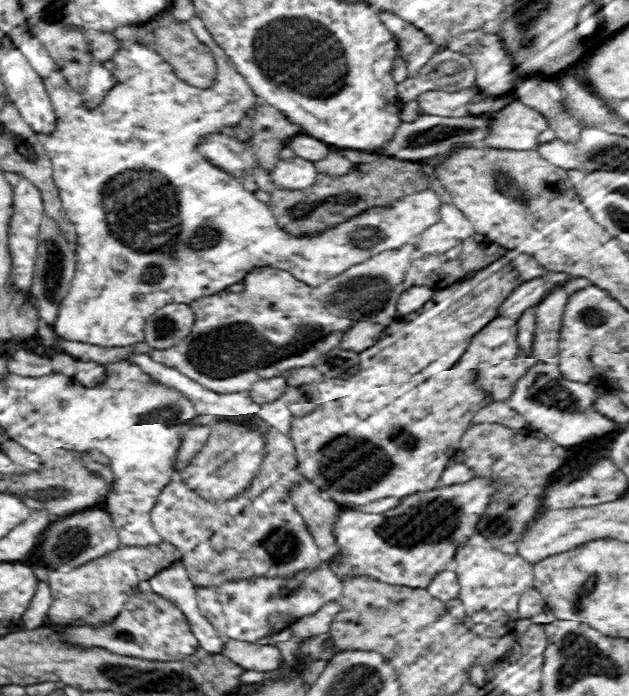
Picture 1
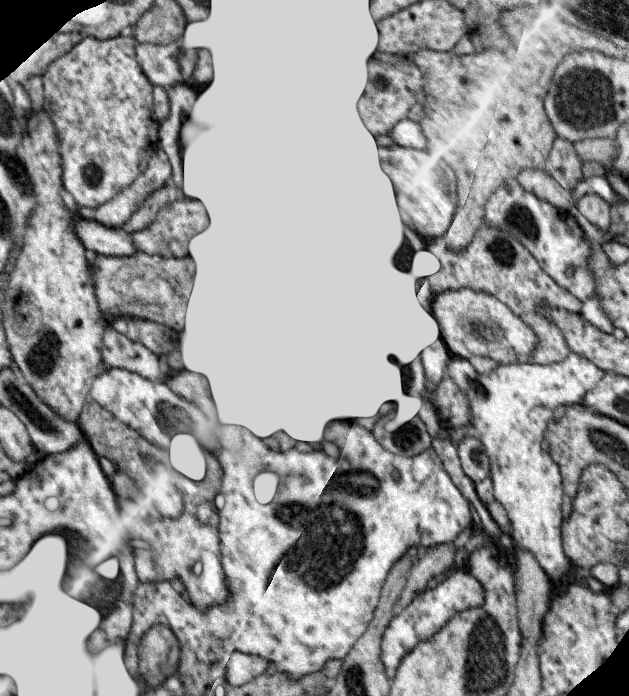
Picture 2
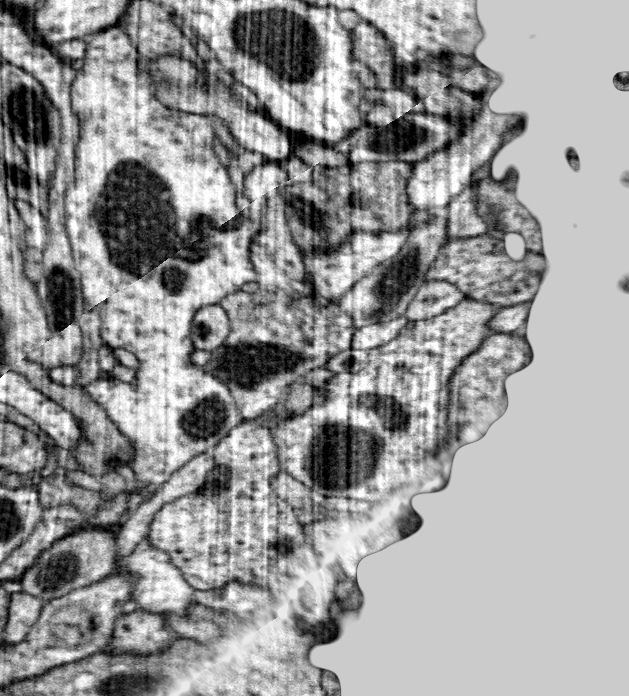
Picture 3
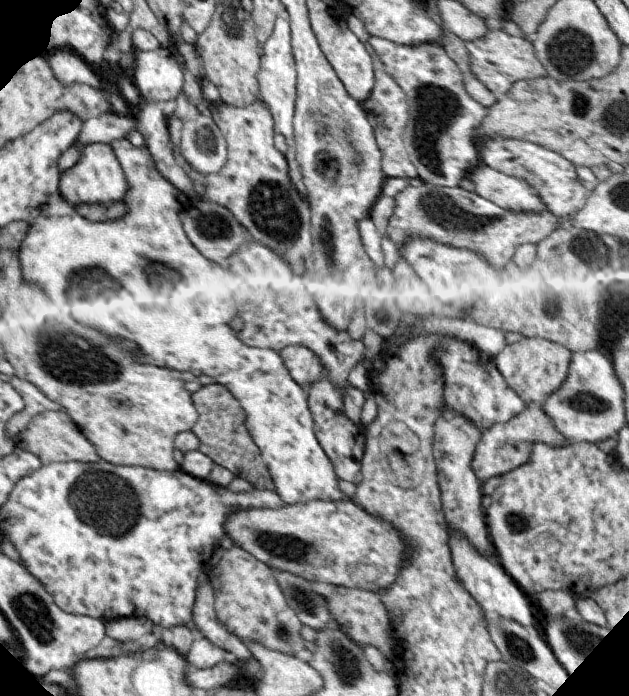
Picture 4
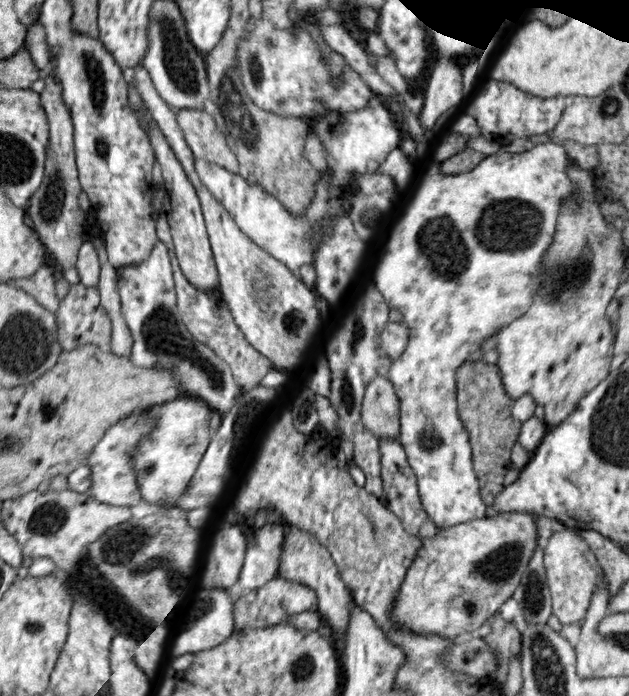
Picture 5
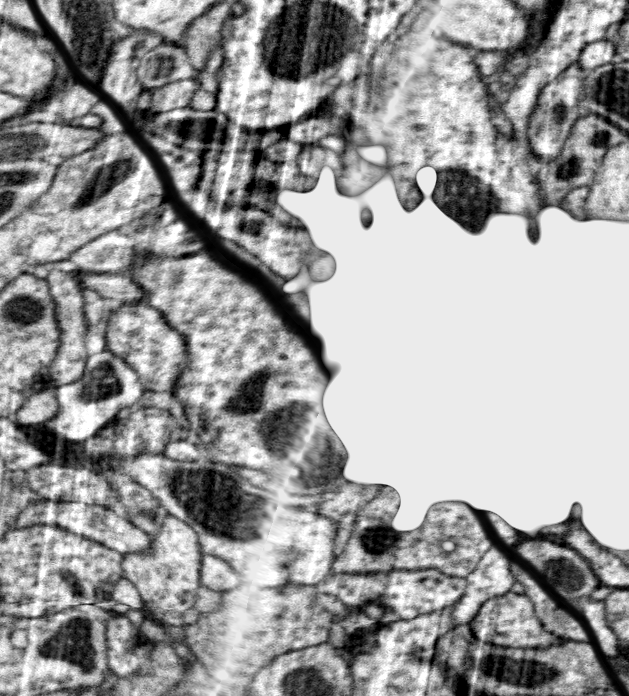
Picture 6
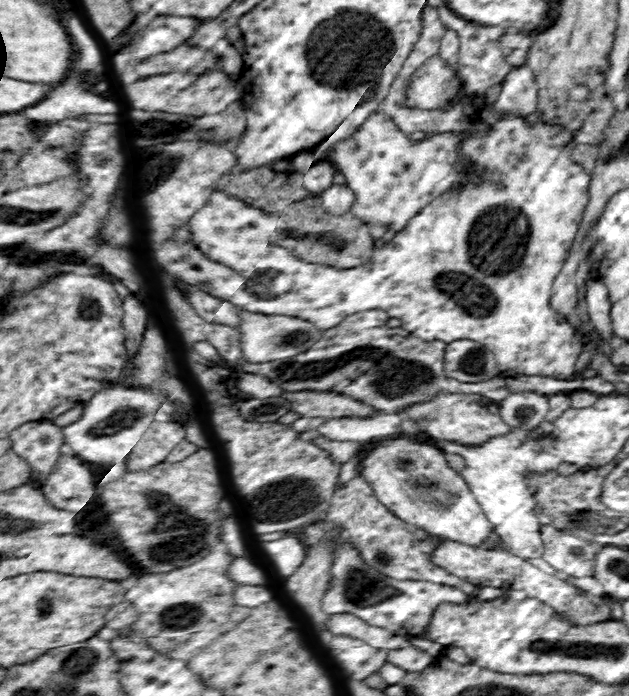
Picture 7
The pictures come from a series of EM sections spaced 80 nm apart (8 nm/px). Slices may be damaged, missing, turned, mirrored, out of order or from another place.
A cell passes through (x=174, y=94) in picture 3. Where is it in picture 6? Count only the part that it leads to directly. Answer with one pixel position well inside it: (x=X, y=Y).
(x=308, y=132)

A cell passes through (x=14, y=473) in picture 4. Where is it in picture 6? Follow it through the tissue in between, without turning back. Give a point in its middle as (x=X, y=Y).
(x=451, y=194)

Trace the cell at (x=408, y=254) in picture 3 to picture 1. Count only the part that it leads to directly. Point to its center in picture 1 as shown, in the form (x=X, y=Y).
(x=369, y=292)

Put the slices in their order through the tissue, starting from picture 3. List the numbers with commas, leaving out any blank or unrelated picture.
3, 6, 1, 2, 7, 5, 4

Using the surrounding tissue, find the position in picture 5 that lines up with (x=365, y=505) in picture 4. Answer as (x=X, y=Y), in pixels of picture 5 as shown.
(x=420, y=553)

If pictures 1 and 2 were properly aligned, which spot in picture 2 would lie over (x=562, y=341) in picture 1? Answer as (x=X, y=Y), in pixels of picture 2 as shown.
(x=130, y=182)

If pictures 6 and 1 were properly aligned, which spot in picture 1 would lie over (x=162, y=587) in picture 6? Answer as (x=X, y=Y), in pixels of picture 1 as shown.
(x=492, y=600)

